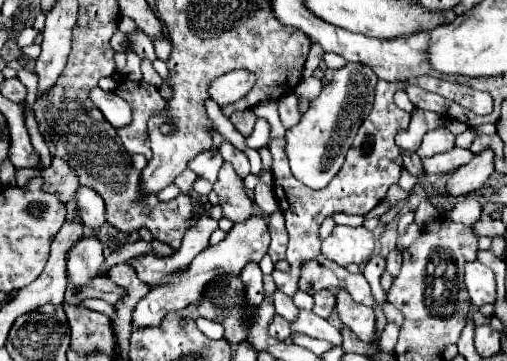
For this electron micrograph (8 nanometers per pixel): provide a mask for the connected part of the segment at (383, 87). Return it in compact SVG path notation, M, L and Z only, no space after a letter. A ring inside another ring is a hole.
M378 81L376 87L376 101L372 107L372 113L364 119L362 127L358 129L358 135L354 137L354 143L346 155L346 161L338 175L330 181L320 191L314 191L306 185L302 185L298 179L294 179L288 161L286 161L286 151L284 151L284 137L282 139L272 139L268 149L272 155L272 177L274 177L274 195L278 197L280 211L286 217L286 231L290 235L288 251L286 251L286 261L290 263L292 271L282 273L274 269L272 277L276 283L276 289L286 293L288 297L294 297L298 291L298 269L302 261L316 259L320 255L320 245L322 239L318 235L318 229L322 221L336 213L336 211L350 211L350 215L366 215L372 211L384 197L390 185L398 183L400 179L400 169L402 169L402 157L400 157L400 147L394 143L394 133L400 129L406 129L410 123L410 113L404 109L398 109L392 101L392 95L402 89L398 83L386 83Z

